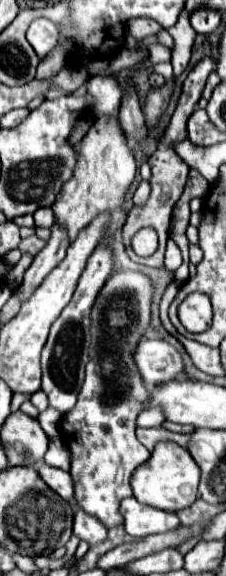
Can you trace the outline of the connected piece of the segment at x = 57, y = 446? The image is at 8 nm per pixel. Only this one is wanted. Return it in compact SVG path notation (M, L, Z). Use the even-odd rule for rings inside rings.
M53 440L49 452L45 454L45 462L49 466L57 466L61 470L69 470L71 464L71 456L69 456L69 448L61 442L61 440Z

